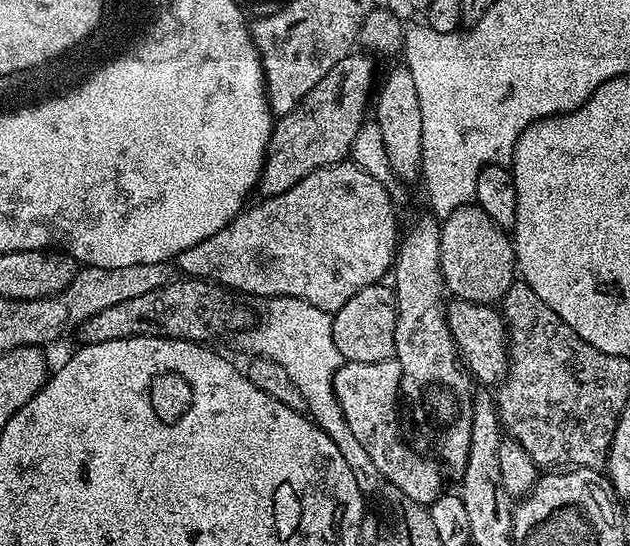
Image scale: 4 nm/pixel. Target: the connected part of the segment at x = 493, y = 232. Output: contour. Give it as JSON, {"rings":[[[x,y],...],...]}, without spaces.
{"rings":[[[476,202],[452,210],[441,221],[440,266],[442,280],[451,297],[473,304],[497,305],[516,282],[514,242],[507,229],[501,228]]]}

